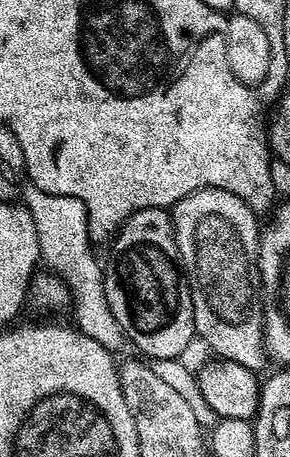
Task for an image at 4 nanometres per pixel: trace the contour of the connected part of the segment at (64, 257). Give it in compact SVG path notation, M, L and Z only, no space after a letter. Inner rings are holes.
M31 184L23 189L22 196L33 218L41 261L49 271L65 281L70 291L75 327L110 352L121 354L130 343L108 304L103 284L104 270L94 258L94 248L87 230L87 208L70 195L48 194Z

